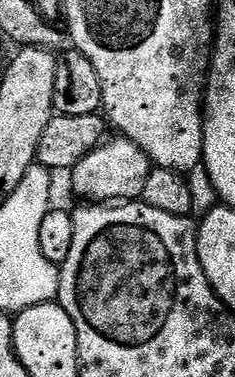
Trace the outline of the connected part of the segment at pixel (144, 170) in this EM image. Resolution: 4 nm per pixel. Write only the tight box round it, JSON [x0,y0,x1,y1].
[70,136,154,204]

